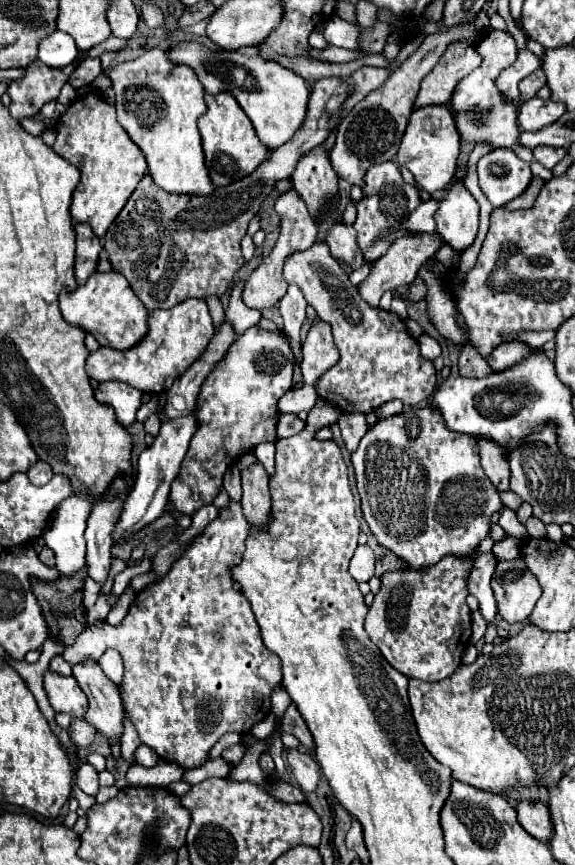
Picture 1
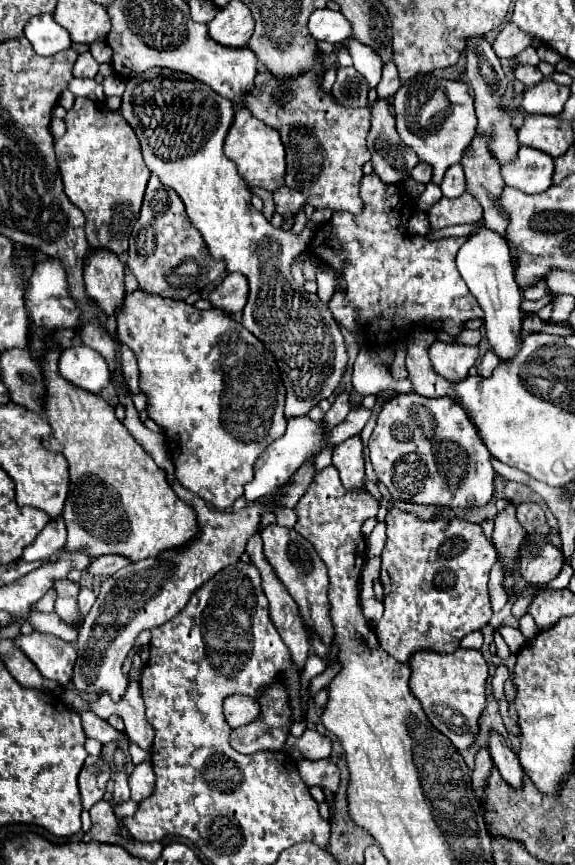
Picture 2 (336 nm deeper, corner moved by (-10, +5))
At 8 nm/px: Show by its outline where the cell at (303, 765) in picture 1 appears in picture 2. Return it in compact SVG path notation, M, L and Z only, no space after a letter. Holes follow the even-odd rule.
M231 696L223 704L225 720L231 728L239 728L243 724L249 724L261 716L261 706L257 700L249 696Z

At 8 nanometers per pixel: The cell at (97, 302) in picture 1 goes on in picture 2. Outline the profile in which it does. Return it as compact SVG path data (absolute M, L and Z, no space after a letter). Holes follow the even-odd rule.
M143 290L125 294L123 306L115 312L117 320L117 340L129 346L139 362L141 390L149 396L149 418L155 420L165 436L171 460L175 464L175 476L179 484L205 502L219 510L229 508L239 496L243 496L243 486L253 480L253 464L257 456L277 438L285 434L285 386L281 372L273 354L263 348L263 342L253 336L241 322L233 316L223 316L223 312L197 310L195 306L153 296ZM231 350L231 408L225 406L227 390L227 354Z

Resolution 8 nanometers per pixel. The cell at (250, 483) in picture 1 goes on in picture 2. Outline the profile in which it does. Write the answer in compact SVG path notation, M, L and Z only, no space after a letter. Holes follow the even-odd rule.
M269 524L267 528L263 528L261 538L263 538L265 556L267 556L269 564L275 568L277 578L285 584L285 588L289 590L293 600L299 604L305 628L317 632L323 638L323 642L331 642L333 626L331 626L329 604L327 604L327 586L329 586L327 568L325 568L323 560L317 556L315 548L309 544L309 540L305 540L295 530L283 528L277 524Z

